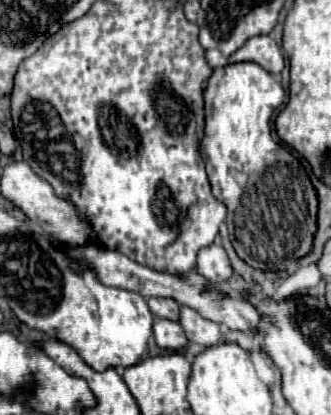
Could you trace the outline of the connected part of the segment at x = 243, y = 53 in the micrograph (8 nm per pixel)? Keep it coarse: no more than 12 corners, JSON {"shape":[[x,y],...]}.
{"shape":[[270,36],[250,38],[228,58],[260,64],[270,74],[284,70],[284,56]]}

